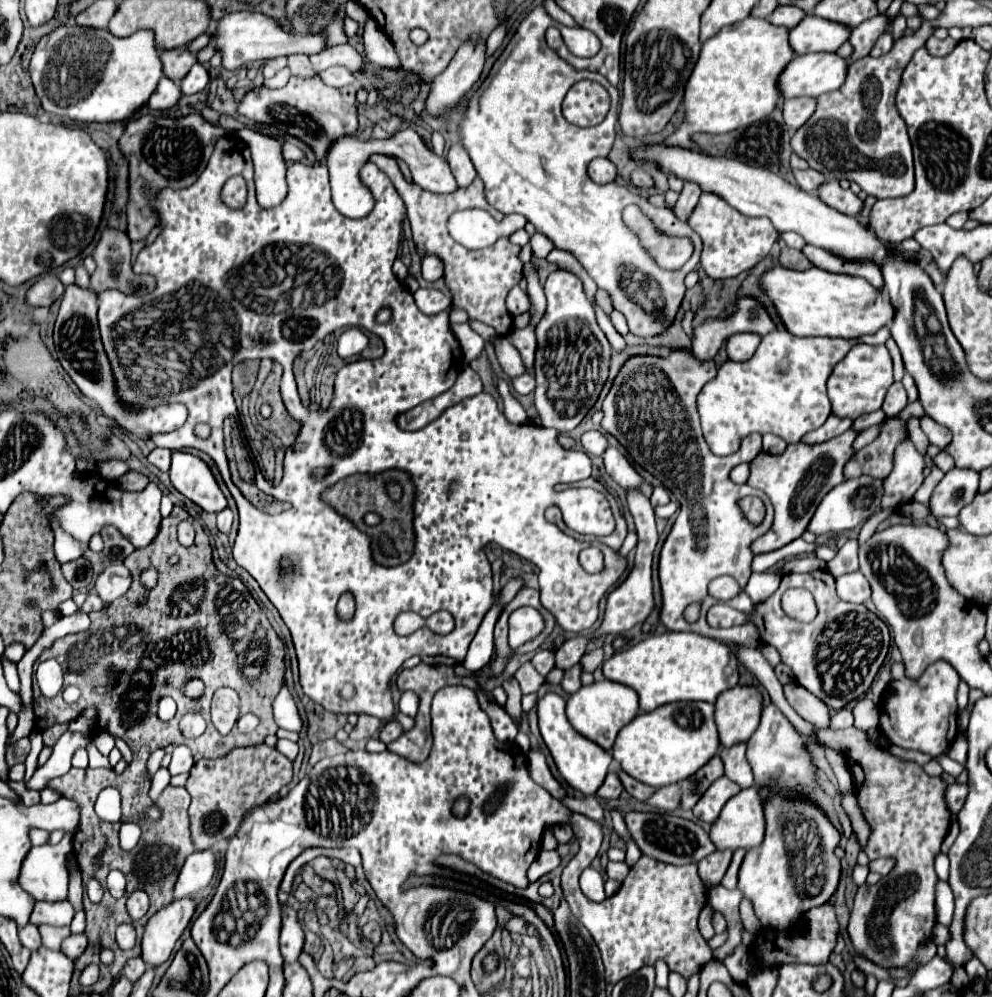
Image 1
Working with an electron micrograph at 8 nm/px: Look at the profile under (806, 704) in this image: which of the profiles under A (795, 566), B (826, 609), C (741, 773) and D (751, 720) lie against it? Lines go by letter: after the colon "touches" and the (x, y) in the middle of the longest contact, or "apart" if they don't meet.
A: apart
B: touches (813, 694)
C: apart
D: apart

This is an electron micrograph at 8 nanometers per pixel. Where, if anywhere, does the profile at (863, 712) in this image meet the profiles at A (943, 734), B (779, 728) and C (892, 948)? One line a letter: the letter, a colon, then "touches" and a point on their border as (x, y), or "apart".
A: touches (878, 721)
B: apart
C: touches (866, 732)

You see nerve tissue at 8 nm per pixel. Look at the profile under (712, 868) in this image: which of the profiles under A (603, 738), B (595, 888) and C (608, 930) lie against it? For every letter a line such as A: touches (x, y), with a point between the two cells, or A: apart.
A: apart
B: apart
C: touches (699, 876)

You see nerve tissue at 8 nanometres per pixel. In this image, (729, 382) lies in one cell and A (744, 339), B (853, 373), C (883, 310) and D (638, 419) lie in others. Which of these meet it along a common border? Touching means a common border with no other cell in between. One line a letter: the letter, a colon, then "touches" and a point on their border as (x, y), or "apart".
A: touches (750, 358)
B: touches (838, 363)
C: touches (814, 336)
D: touches (732, 451)

